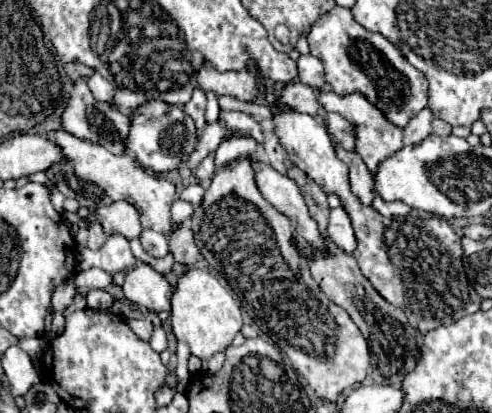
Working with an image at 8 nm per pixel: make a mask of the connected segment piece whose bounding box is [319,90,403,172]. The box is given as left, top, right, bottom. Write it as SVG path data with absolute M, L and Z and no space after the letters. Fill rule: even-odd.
M323 90L319 94L319 104L325 112L339 112L343 118L347 118L353 124L355 152L363 158L363 162L367 164L367 168L371 172L377 170L381 160L385 160L387 156L391 156L403 148L403 128L391 126L391 122L387 122L387 118L383 118L383 114L379 114L379 108L371 106L371 102L367 102L367 98L363 98L363 94L337 96L333 90Z

